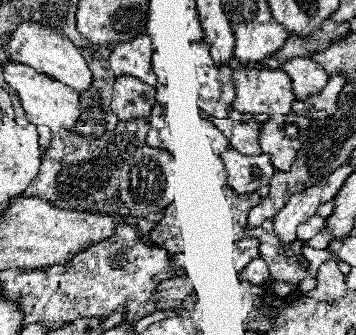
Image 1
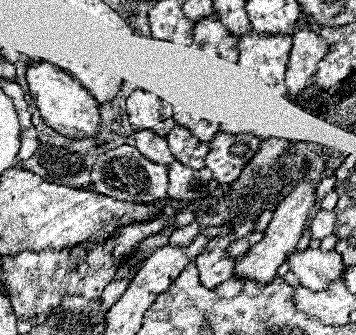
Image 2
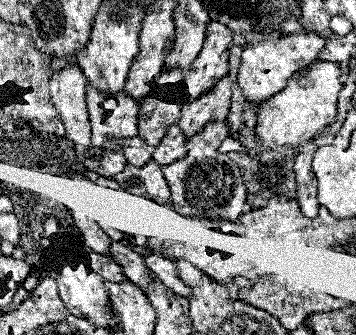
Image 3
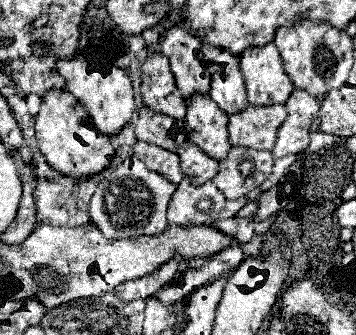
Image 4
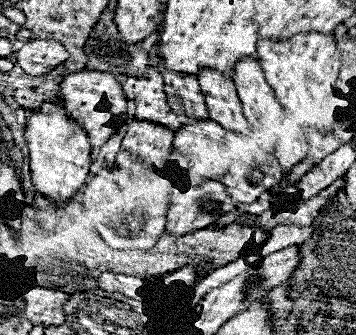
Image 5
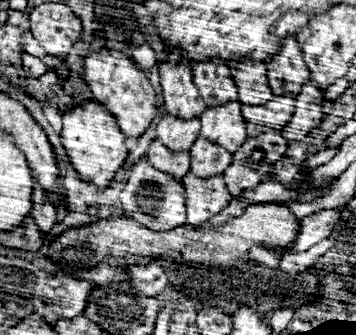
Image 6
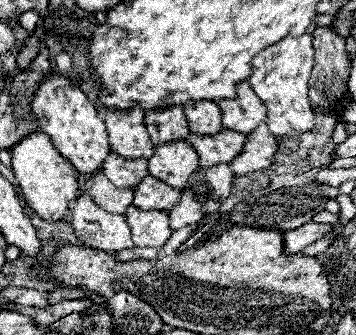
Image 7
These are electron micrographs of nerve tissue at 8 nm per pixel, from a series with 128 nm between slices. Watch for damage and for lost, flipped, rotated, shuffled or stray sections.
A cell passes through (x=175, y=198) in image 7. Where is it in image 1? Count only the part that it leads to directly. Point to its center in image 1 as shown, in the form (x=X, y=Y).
(x=242, y=131)

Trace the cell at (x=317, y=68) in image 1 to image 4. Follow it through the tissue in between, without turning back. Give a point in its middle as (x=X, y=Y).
(x=303, y=109)

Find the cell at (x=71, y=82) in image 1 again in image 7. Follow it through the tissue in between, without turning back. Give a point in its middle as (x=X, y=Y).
(x=69, y=119)

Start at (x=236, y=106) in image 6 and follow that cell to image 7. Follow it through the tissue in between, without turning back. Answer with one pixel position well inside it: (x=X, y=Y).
(x=174, y=162)

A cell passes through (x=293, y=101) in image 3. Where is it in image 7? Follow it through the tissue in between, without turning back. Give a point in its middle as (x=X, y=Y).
(x=49, y=180)

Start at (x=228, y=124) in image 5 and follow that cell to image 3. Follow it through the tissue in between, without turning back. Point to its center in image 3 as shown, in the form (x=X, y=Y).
(x=156, y=37)

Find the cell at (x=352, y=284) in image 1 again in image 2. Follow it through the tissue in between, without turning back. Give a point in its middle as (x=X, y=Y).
(x=338, y=308)

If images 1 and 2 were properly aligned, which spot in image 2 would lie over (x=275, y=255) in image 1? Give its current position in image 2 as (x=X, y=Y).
(x=216, y=261)

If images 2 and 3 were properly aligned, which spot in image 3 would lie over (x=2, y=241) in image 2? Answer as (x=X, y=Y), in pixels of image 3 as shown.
(x=314, y=238)

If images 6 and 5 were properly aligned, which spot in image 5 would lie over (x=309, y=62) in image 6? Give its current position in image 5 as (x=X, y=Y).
(x=278, y=101)

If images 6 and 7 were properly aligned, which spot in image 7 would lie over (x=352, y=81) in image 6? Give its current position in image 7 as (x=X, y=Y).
(x=313, y=122)

